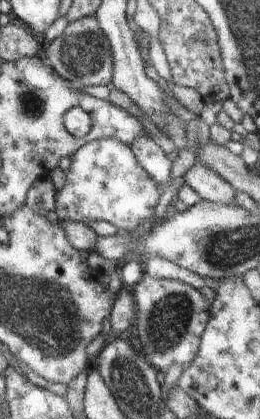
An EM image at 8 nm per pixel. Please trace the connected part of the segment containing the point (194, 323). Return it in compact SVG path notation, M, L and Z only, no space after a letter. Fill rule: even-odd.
M145 273L135 287L130 288L135 306L135 326L143 353L141 355L160 376L179 365L183 370L195 359L200 340L209 323L210 306L199 290L170 279L153 279Z

